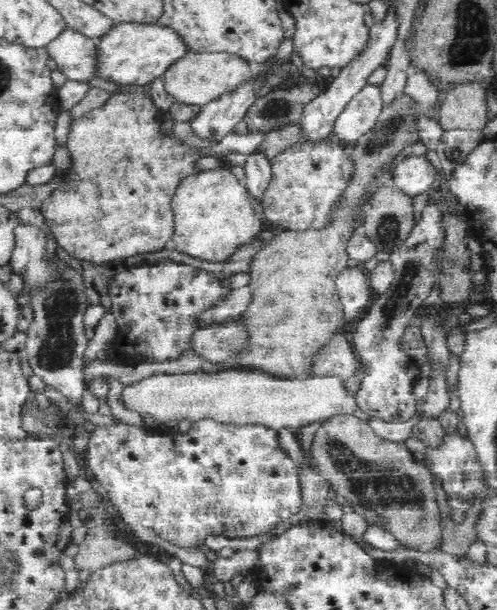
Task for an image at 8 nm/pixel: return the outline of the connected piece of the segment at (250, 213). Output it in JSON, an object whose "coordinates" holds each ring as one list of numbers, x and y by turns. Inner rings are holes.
{"coordinates":[[204,169,180,181,172,196,174,229,172,241,178,252,190,259,219,262,244,242,262,233,262,219,252,208,246,187,228,169]]}

